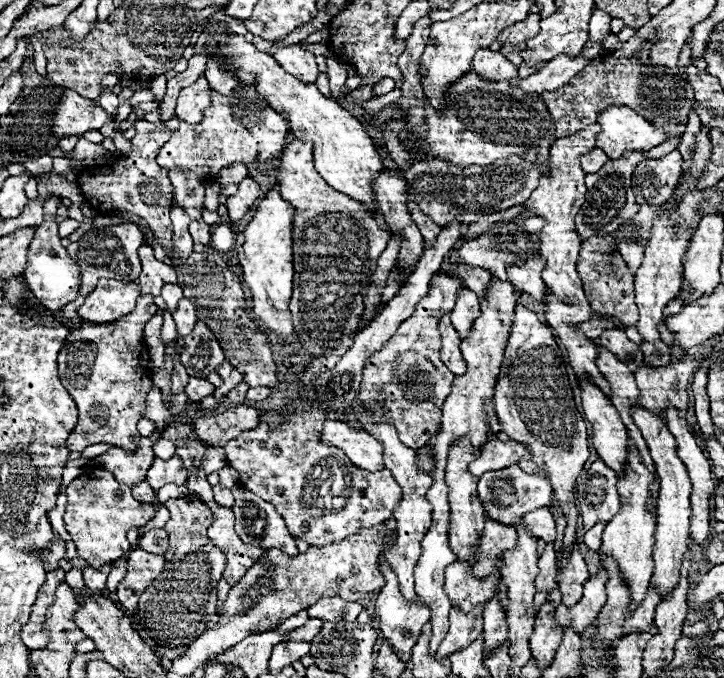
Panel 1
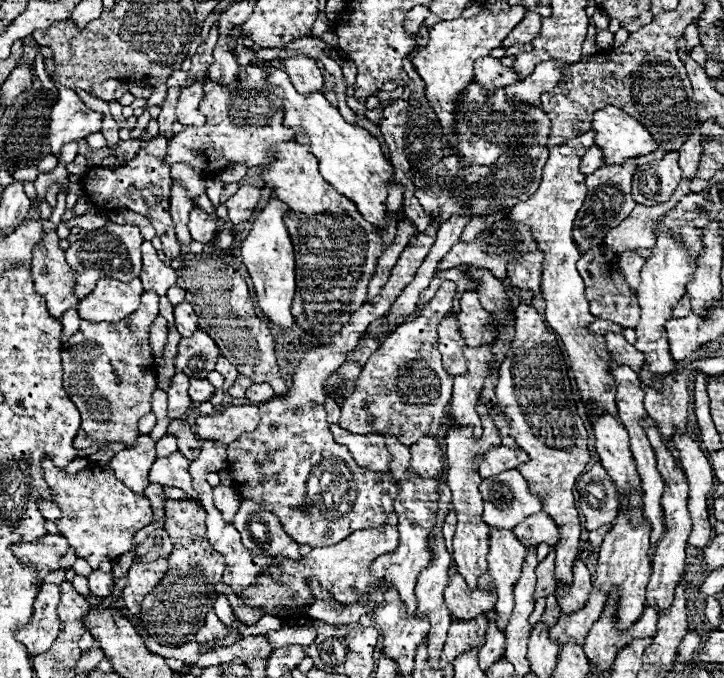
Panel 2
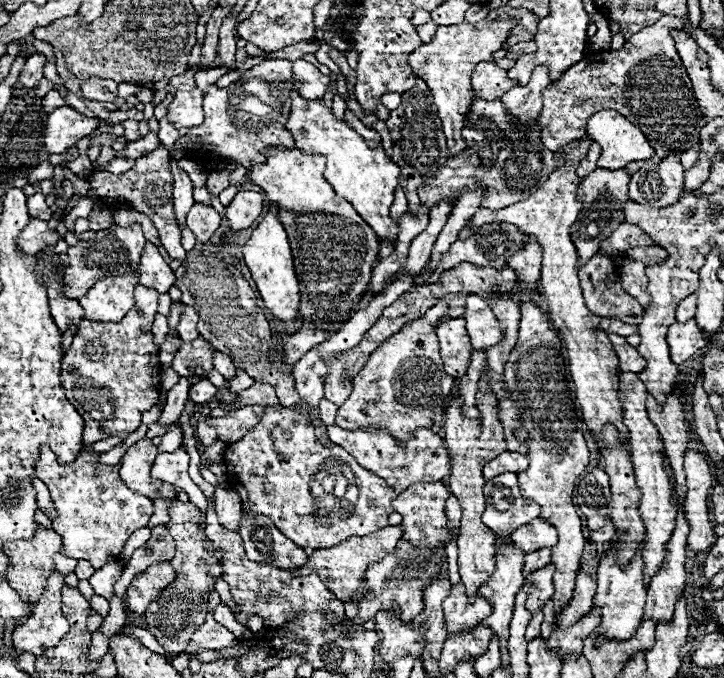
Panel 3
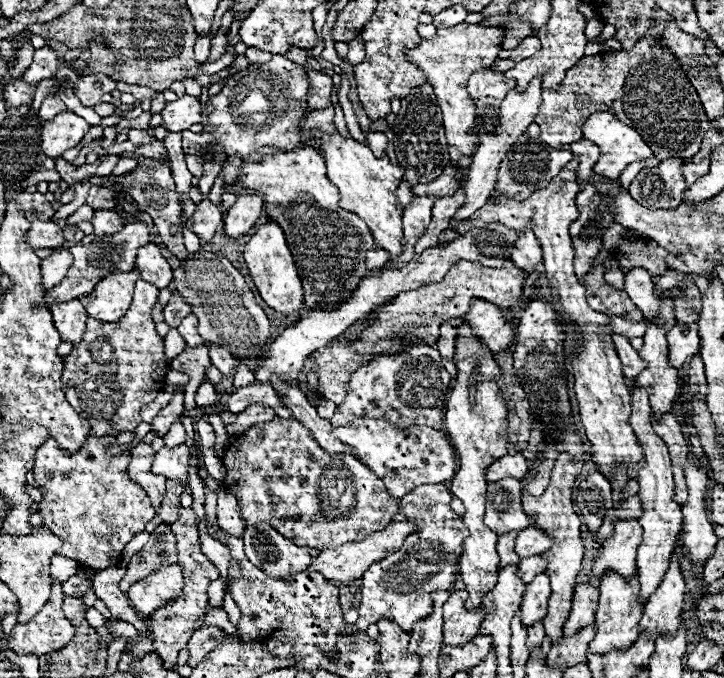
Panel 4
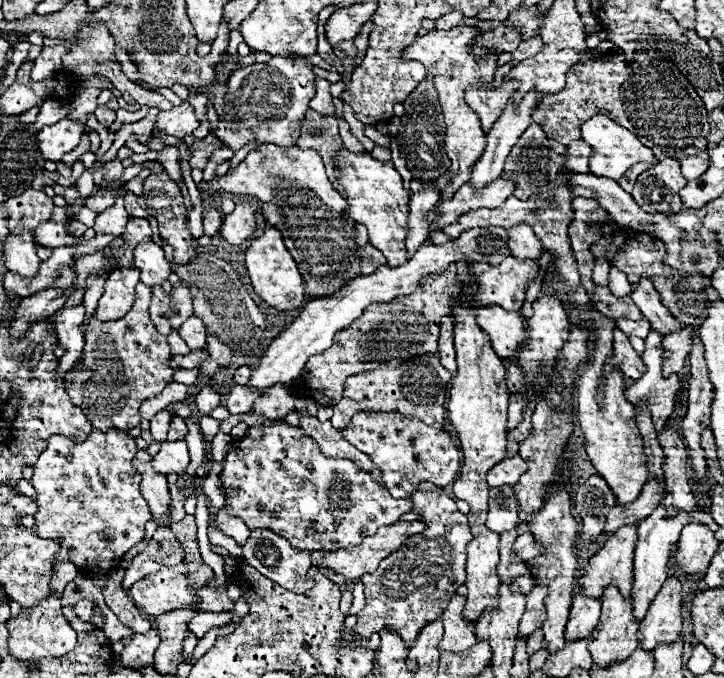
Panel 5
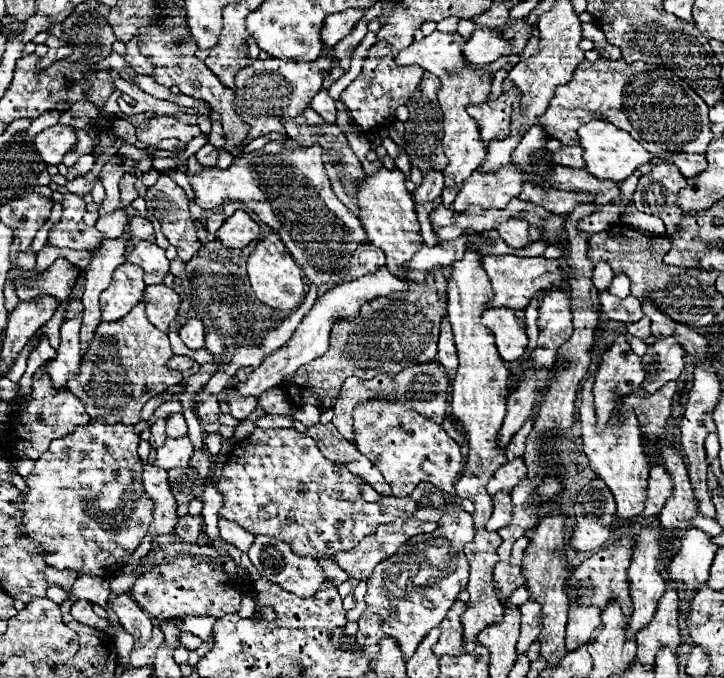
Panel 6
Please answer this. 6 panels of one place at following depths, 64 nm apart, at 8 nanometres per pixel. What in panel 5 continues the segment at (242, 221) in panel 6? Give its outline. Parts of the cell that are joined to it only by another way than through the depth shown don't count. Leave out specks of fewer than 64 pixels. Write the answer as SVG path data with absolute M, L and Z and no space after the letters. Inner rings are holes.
M248 200L248 202L238 204L234 208L234 212L224 218L222 228L220 228L220 236L226 242L230 242L232 246L240 246L246 240L250 240L256 232L256 218L254 218L256 210L258 210L256 200Z

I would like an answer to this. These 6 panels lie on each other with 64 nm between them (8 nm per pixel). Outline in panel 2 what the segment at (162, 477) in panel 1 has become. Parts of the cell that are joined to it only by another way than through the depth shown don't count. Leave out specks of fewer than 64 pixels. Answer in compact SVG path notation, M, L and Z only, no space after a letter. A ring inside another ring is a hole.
M174 452L172 456L162 456L154 462L148 478L152 484L182 488L192 500L198 500L198 492L192 486L188 466L190 466L188 458L182 452Z

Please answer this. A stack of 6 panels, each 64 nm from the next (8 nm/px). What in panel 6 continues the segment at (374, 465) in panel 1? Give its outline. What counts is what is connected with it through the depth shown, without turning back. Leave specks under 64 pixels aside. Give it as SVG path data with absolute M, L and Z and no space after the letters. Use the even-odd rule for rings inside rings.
M368 400L354 408L356 448L382 472L396 498L410 496L420 482L430 482L438 490L454 495L456 478L462 472L461 447L442 430L440 424L424 418L406 404L392 400Z

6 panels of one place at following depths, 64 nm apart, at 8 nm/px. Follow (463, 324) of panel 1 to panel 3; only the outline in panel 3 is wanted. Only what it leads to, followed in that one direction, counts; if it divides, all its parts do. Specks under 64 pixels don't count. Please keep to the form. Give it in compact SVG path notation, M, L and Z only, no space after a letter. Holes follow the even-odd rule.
M480 296L466 298L466 312L462 316L466 320L466 330L470 336L470 344L476 350L486 350L496 346L502 340L502 330L498 318L492 308Z

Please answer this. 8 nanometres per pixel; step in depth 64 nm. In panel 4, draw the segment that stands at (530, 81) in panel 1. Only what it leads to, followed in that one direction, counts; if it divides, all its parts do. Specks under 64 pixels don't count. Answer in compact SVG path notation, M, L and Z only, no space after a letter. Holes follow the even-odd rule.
M536 76L528 90L518 94L518 92L508 92L508 96L504 98L502 106L500 106L500 122L498 126L492 130L492 132L486 132L484 136L480 136L480 146L476 150L476 156L472 156L472 164L470 164L470 172L468 172L468 178L466 178L466 206L462 206L456 216L452 218L450 222L450 228L456 226L458 222L470 218L478 208L482 208L488 200L488 196L492 194L492 188L496 184L496 176L498 176L498 168L500 168L500 162L502 162L502 156L508 152L508 148L512 148L512 144L516 144L518 136L534 122L534 116L538 114L538 106L542 102L542 96L540 96L540 76Z

